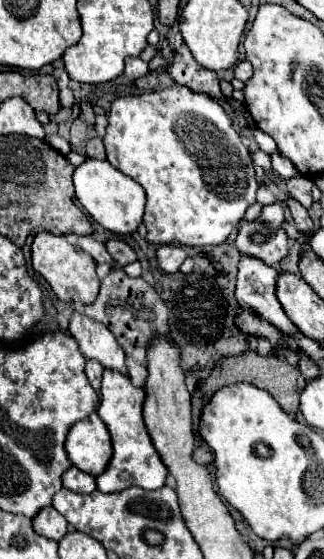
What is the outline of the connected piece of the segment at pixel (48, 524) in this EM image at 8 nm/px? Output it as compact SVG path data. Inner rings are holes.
M41 508L41 512L33 518L33 528L55 542L59 542L67 534L67 520L55 508Z

